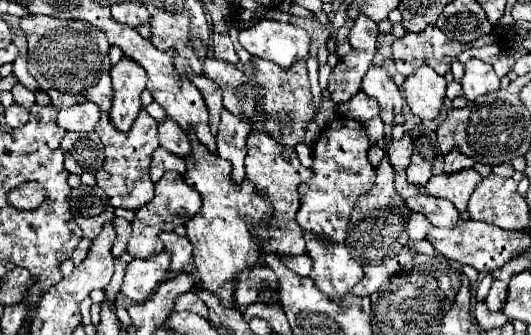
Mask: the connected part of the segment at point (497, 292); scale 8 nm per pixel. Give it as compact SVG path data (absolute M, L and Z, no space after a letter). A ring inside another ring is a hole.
M494 279L492 287L490 287L490 293L486 295L486 305L490 311L500 311L502 309L502 303L506 303L506 283L504 281L498 281Z

